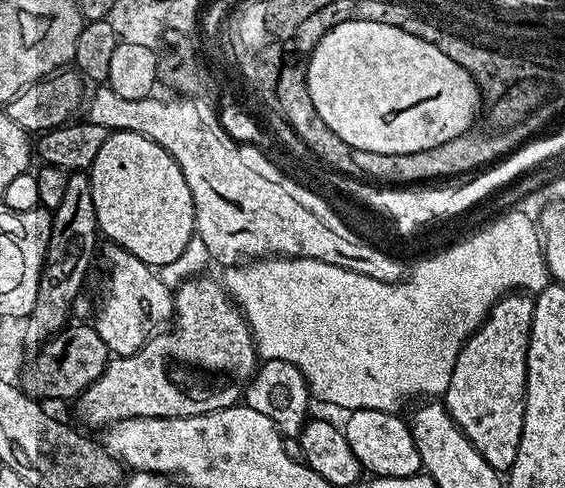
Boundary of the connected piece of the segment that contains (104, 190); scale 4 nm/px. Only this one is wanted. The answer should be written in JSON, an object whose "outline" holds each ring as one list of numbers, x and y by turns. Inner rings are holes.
{"outline":[[109,132,108,138,98,147,98,155,94,155,90,176,96,228,109,237,107,240,111,244,153,267,171,263,182,254,196,232,194,199,178,163,165,149,158,147,158,143,146,139,141,133]]}

